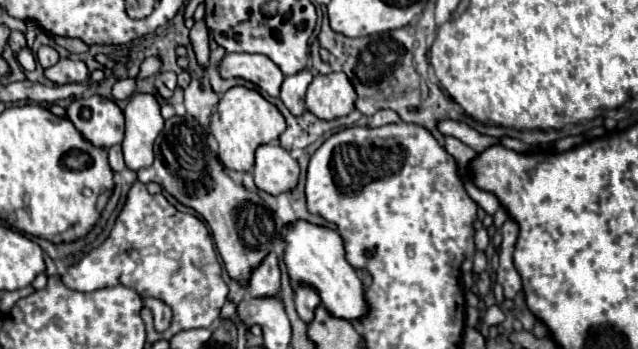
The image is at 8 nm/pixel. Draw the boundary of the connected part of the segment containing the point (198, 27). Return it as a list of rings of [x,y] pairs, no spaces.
[[[196,21],[190,29],[190,41],[194,45],[198,59],[208,59],[208,29],[204,21]]]

